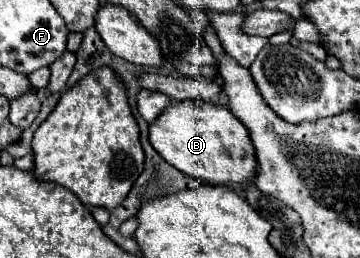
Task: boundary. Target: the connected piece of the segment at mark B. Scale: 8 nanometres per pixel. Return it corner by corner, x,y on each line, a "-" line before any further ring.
202,100
172,102
150,124
152,148
174,168
214,186
252,182
256,172
254,146
246,126
222,104

